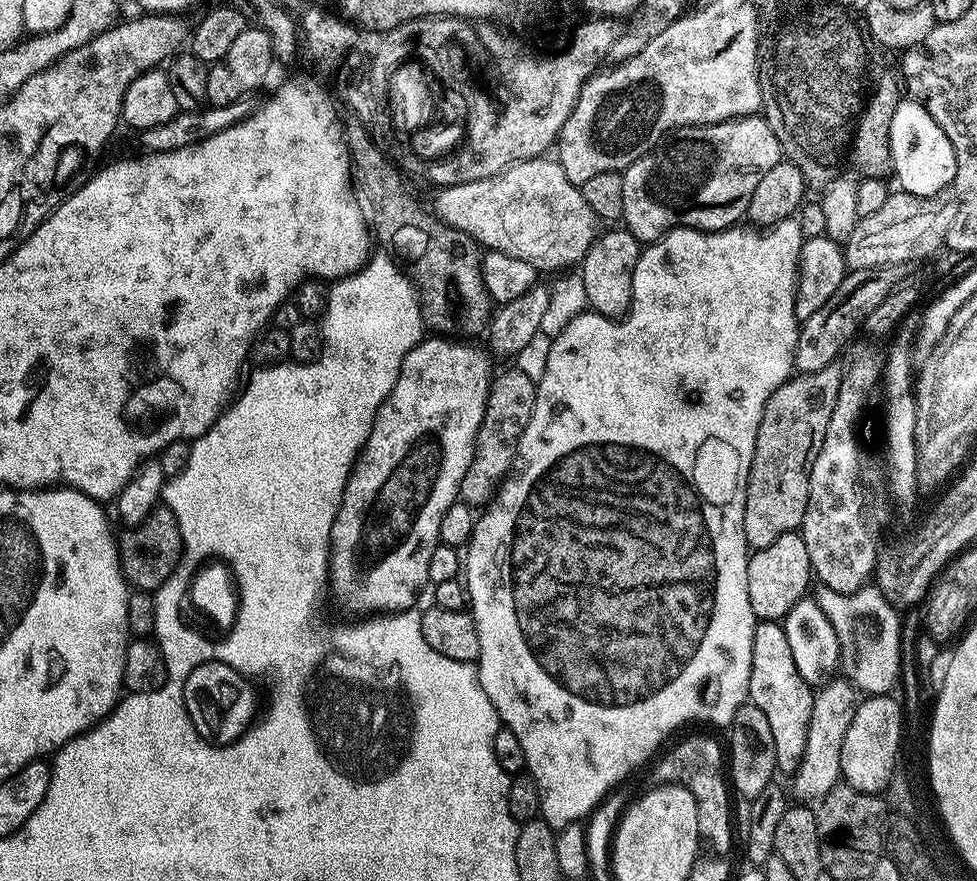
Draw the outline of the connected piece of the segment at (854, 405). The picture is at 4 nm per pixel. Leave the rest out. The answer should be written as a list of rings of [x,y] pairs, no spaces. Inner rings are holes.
[[[845,379],[843,381],[840,393],[836,399],[836,405],[834,406],[834,414],[830,416],[830,426],[826,426],[826,438],[822,444],[822,450],[818,454],[818,458],[814,462],[812,467],[812,481],[810,482],[810,494],[808,495],[808,501],[806,502],[806,514],[804,515],[804,521],[799,526],[800,537],[806,542],[806,554],[810,554],[810,562],[812,563],[812,571],[815,579],[821,584],[832,588],[832,590],[840,592],[854,592],[863,588],[864,585],[869,583],[870,577],[876,568],[876,564],[870,564],[868,562],[868,496],[874,496],[870,486],[881,483],[882,478],[878,476],[872,464],[868,461],[868,456],[864,453],[864,448],[860,445],[860,440],[856,437],[856,427],[860,424],[860,419],[864,416],[864,388],[860,384],[855,384],[854,381]]]

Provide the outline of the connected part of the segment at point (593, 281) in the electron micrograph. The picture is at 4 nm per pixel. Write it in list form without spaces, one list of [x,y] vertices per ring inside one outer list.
[[[616,226],[613,232],[601,231],[595,243],[592,244],[590,250],[584,255],[583,260],[578,265],[578,275],[586,288],[586,298],[588,299],[587,307],[593,312],[597,312],[599,316],[606,316],[610,320],[619,321],[628,315],[632,309],[634,290],[634,266],[638,266],[638,258],[642,251],[641,241],[634,238],[634,234],[629,232],[623,226]]]

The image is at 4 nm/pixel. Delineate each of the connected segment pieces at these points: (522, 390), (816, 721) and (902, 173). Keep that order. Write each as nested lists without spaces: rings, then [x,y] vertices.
[[[512,368],[491,381],[486,398],[486,410],[482,414],[482,426],[476,435],[474,454],[458,489],[458,500],[474,510],[491,504],[506,477],[513,471],[518,456],[520,439],[534,414],[537,381],[524,372]]]
[[[833,678],[813,695],[810,726],[806,732],[806,750],[802,762],[791,777],[793,790],[804,799],[801,801],[819,801],[835,784],[841,783],[842,741],[846,739],[846,730],[850,730],[857,703],[858,689],[848,678]]]
[[[901,99],[891,109],[892,121],[888,142],[891,146],[894,176],[901,189],[915,196],[933,196],[952,188],[956,176],[956,155],[950,138],[938,126],[938,122],[924,109],[919,99]]]

